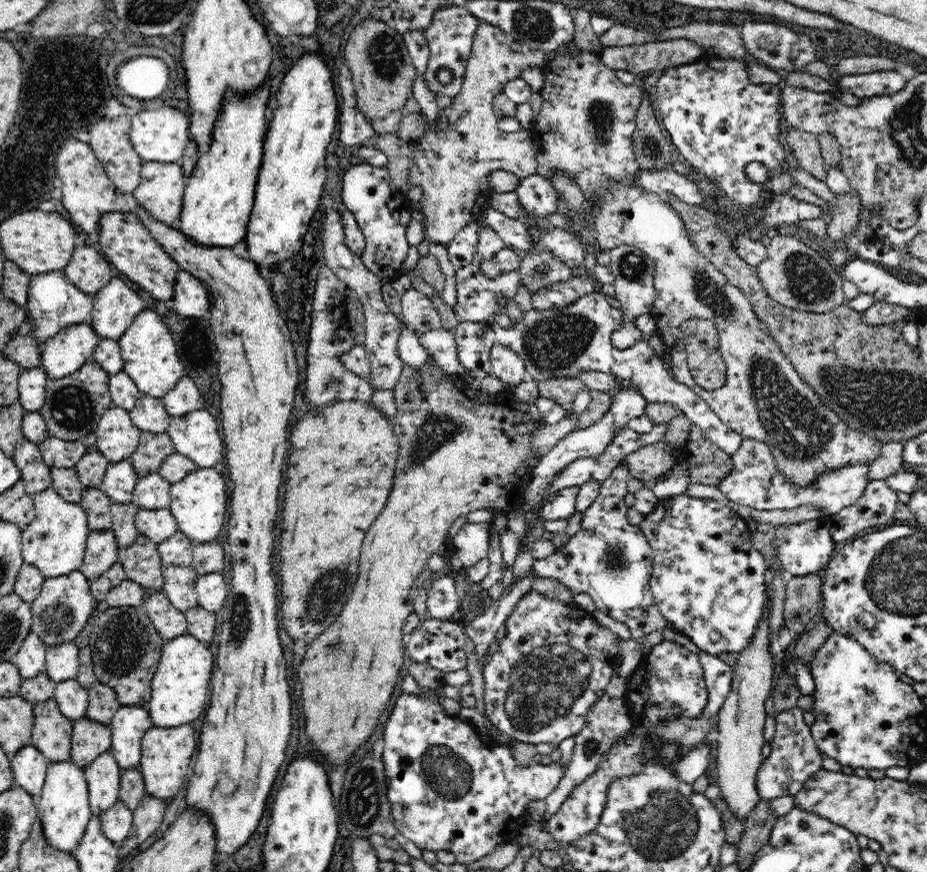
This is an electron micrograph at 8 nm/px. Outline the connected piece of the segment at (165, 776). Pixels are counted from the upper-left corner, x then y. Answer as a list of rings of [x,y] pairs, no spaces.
[[[190,724],[178,728],[150,728],[141,742],[141,758],[138,769],[142,771],[147,796],[154,799],[172,799],[186,782],[190,760],[196,752],[196,732]]]

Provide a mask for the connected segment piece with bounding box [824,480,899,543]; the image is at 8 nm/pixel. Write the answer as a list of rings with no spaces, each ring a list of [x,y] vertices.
[[[885,480],[868,482],[864,494],[854,504],[824,521],[832,540],[836,543],[850,541],[888,526],[895,520],[899,503],[896,493]]]

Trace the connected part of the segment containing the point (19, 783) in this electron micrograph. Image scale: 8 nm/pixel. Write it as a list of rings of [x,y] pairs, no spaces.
[[[32,745],[22,748],[13,759],[11,769],[14,785],[30,793],[36,800],[42,793],[50,760]]]

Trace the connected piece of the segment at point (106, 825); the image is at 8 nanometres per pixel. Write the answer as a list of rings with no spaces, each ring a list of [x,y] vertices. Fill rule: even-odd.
[[[122,801],[114,803],[108,810],[99,814],[102,833],[108,840],[118,844],[129,834],[133,822],[133,814]]]

